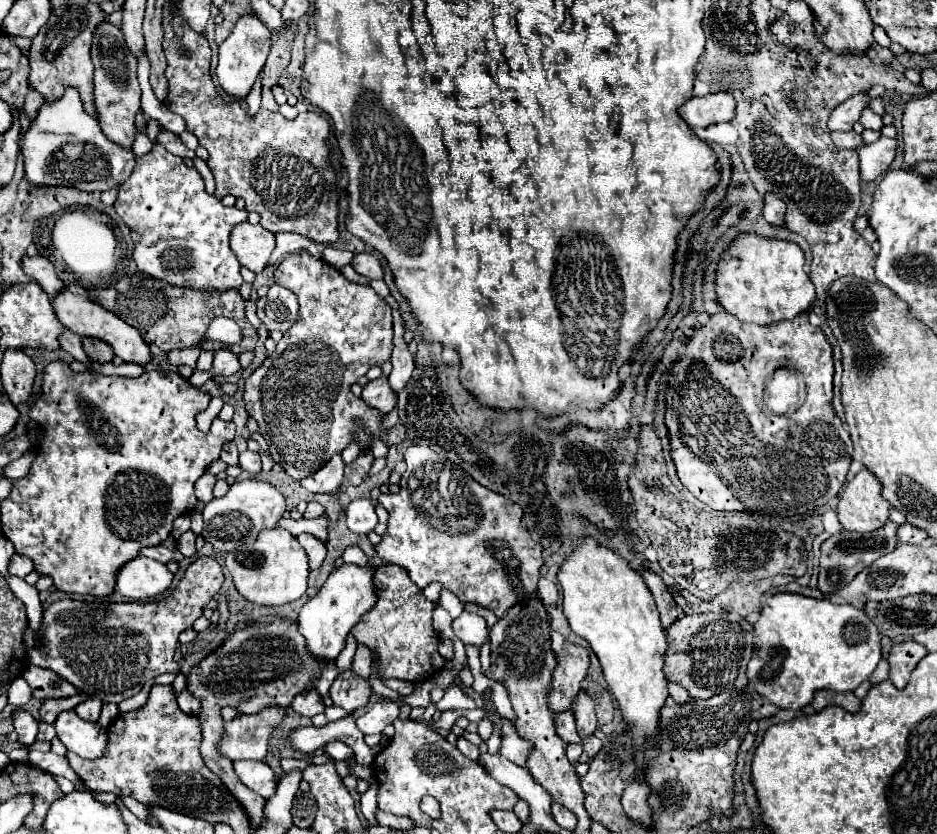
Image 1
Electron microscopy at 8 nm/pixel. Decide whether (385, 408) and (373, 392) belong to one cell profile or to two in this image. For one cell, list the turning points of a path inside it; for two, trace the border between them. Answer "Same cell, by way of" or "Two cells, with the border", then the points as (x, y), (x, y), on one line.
Same cell, by way of (383, 389)

